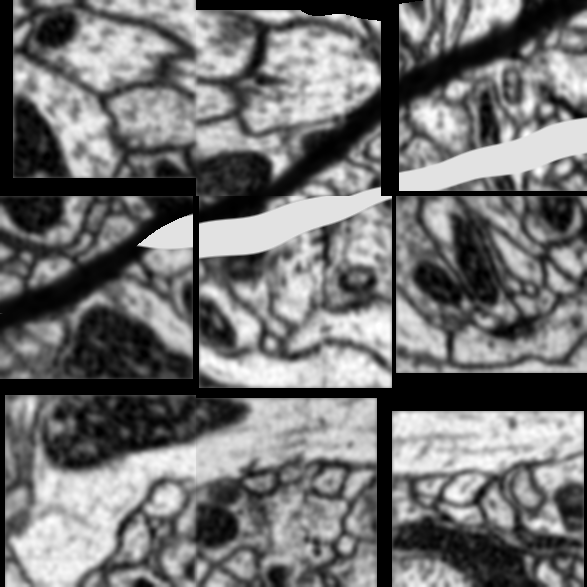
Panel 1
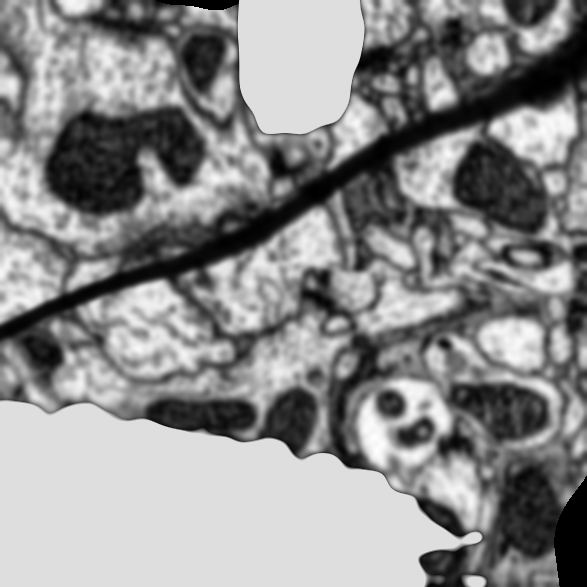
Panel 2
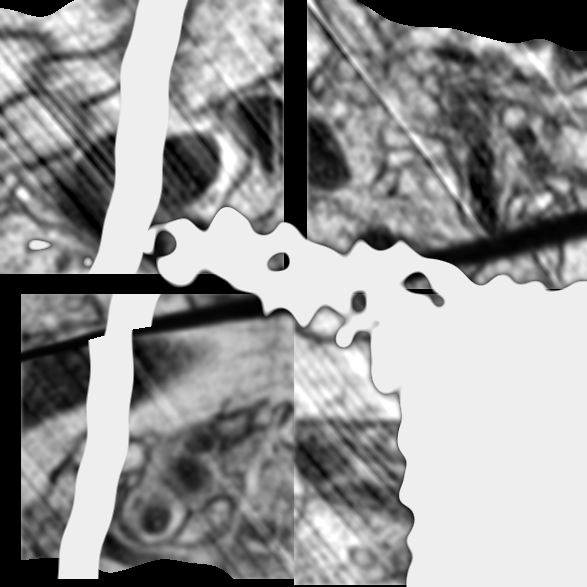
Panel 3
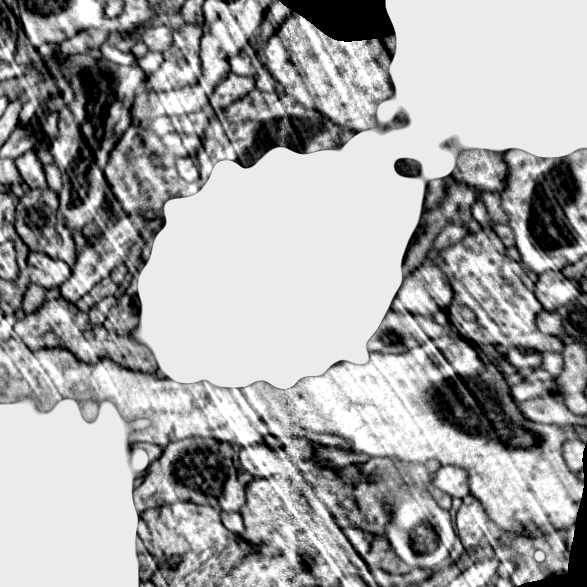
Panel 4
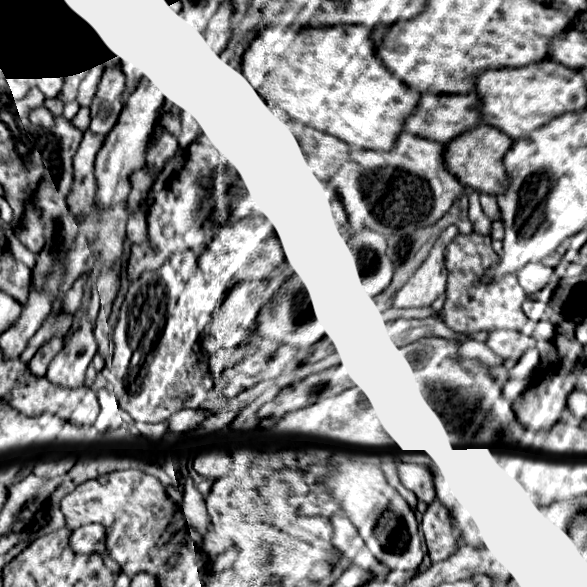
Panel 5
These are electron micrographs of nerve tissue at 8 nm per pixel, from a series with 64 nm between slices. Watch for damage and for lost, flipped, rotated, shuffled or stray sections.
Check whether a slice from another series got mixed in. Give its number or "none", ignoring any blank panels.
2

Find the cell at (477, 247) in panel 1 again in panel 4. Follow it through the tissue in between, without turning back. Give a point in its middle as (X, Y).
(128, 313)

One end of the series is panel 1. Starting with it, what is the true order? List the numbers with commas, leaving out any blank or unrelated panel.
1, 3, 4, 5

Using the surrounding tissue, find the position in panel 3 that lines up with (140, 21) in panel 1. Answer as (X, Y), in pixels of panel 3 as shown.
(29, 29)

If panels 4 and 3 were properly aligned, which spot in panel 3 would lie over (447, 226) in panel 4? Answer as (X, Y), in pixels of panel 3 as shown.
(57, 209)

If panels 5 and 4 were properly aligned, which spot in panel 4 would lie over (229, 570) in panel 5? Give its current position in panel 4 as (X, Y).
(269, 566)

